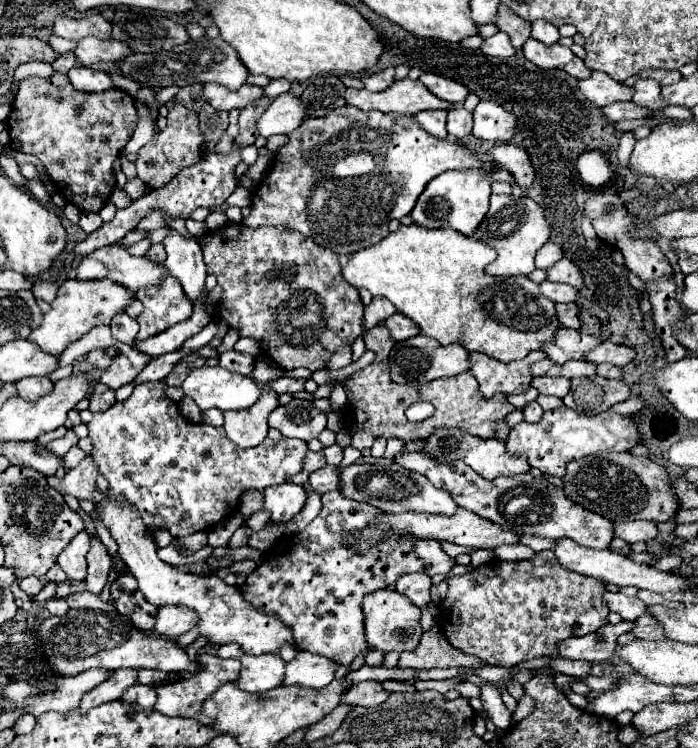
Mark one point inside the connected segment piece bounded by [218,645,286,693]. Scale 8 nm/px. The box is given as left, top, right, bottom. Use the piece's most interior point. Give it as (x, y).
(259, 673)

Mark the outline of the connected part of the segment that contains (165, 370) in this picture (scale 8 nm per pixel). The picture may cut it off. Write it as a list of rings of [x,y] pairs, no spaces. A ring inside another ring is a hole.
[[[172,351],[172,353],[166,353],[166,355],[160,355],[160,357],[152,357],[150,363],[140,371],[140,375],[132,381],[132,385],[136,383],[144,383],[144,381],[162,381],[166,379],[166,375],[172,371],[172,367],[182,359],[186,357],[188,353],[184,351]]]

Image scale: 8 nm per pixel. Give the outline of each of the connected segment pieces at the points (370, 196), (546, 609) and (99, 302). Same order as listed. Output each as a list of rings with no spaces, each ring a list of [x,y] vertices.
[[[344,105],[326,117],[306,119],[288,135],[288,143],[280,147],[272,159],[272,169],[254,187],[250,215],[244,217],[242,223],[248,227],[290,227],[338,255],[348,255],[356,249],[364,249],[382,241],[388,235],[388,223],[408,215],[426,183],[436,175],[464,169],[490,171],[492,167],[492,163],[482,163],[472,151],[458,143],[430,137],[408,115],[386,115],[380,111],[362,111],[358,107]]]
[[[550,551],[534,553],[528,561],[504,563],[500,559],[492,559],[486,565],[468,571],[460,577],[448,579],[446,599],[438,607],[438,627],[446,635],[452,647],[478,657],[488,665],[498,667],[514,667],[516,663],[552,655],[556,645],[570,637],[582,637],[594,633],[602,625],[608,623],[608,609],[602,605],[604,581],[584,577],[578,573],[568,573]]]
[[[68,279],[60,285],[58,297],[50,303],[50,311],[44,313],[40,327],[36,327],[30,333],[30,341],[36,343],[44,353],[60,355],[70,343],[78,341],[84,333],[88,333],[94,325],[110,323],[110,319],[124,311],[124,307],[130,303],[132,293],[128,293],[122,285],[116,285],[114,281],[76,281]]]

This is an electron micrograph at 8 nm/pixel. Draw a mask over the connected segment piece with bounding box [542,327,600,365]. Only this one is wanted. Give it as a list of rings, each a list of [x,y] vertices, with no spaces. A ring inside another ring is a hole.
[[[560,327],[554,335],[554,341],[542,345],[544,353],[558,365],[564,365],[570,359],[584,359],[588,351],[592,351],[600,341],[590,335],[582,335],[580,331]]]

